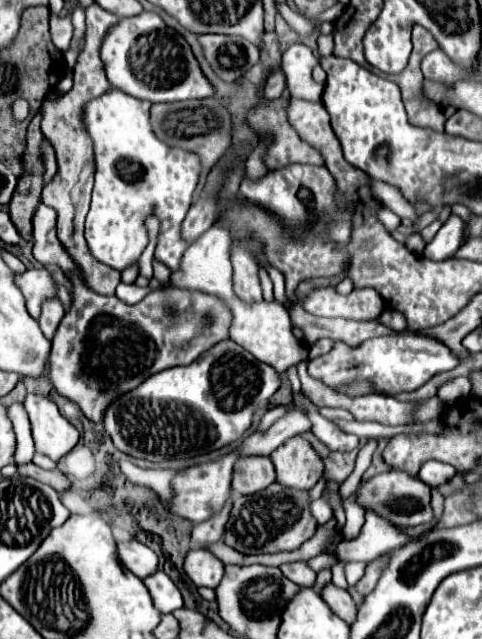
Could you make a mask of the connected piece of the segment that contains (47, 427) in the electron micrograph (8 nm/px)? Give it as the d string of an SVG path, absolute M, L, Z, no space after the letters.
M28 393L24 399L24 407L32 423L32 435L38 453L50 457L52 461L58 461L74 449L80 433L68 419L60 415L54 401L42 395Z

